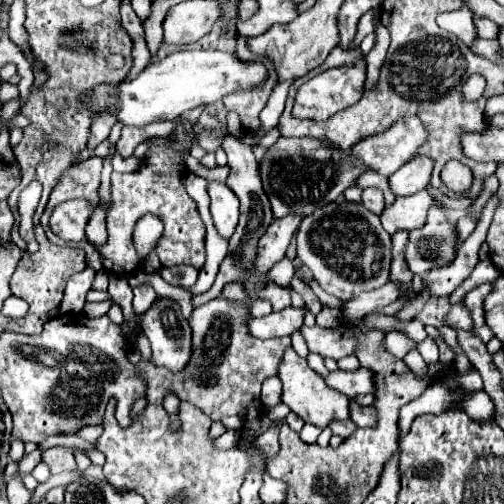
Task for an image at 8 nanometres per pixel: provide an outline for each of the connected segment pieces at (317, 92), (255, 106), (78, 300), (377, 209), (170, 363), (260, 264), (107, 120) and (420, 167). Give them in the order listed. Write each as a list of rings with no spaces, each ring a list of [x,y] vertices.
[[[360,59],[354,65],[348,67],[340,67],[336,71],[324,71],[316,77],[312,77],[306,85],[302,85],[296,93],[296,101],[294,101],[294,117],[300,119],[328,119],[330,115],[334,115],[336,111],[354,105],[362,91],[364,91],[364,81],[366,81],[366,63],[364,59]]]
[[[268,67],[268,83],[264,83],[260,89],[252,89],[252,91],[244,91],[244,93],[236,93],[232,95],[232,99],[224,99],[224,107],[228,111],[236,111],[240,121],[242,121],[242,129],[244,133],[260,133],[262,123],[260,123],[260,111],[264,109],[272,89],[276,87],[278,77],[274,75],[274,67]]]
[[[86,267],[84,271],[80,271],[68,279],[64,299],[60,303],[62,313],[80,313],[82,311],[84,301],[86,301],[86,293],[90,291],[94,275],[96,275],[96,271]]]
[[[376,187],[364,189],[364,193],[362,193],[362,203],[364,203],[364,207],[368,207],[374,215],[380,215],[380,213],[384,211],[384,207],[386,207],[382,191],[376,189]]]
[[[160,299],[158,303],[154,303],[150,307],[150,311],[144,315],[142,319],[142,329],[146,333],[146,337],[152,343],[152,357],[150,361],[156,367],[166,367],[168,371],[176,373],[182,371],[188,363],[190,363],[190,355],[192,355],[192,329],[188,325],[188,321],[182,317],[182,313],[176,313],[178,305],[172,299]]]
[[[286,215],[284,219],[276,219],[268,227],[268,231],[258,243],[258,257],[256,257],[256,267],[262,273],[270,271],[272,265],[284,257],[290,239],[296,233],[302,219],[304,219],[302,215]]]
[[[115,110],[110,113],[105,113],[95,117],[93,125],[90,128],[90,135],[87,142],[87,147],[94,149],[102,141],[108,138],[111,128],[117,122],[115,118]]]
[[[428,157],[410,159],[394,175],[390,175],[390,189],[394,191],[394,195],[414,195],[430,185],[432,169],[434,163]]]

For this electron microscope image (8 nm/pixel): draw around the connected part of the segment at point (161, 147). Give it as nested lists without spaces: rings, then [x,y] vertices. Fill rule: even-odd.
[[[154,137],[154,139],[150,139],[152,147],[146,153],[146,157],[142,159],[138,171],[134,171],[134,173],[112,173],[111,187],[114,203],[112,203],[112,209],[108,213],[108,243],[106,245],[94,244],[106,271],[126,275],[126,273],[132,273],[139,267],[140,260],[138,260],[133,245],[132,233],[136,221],[140,217],[144,217],[146,213],[160,217],[160,221],[164,223],[164,233],[158,241],[156,253],[166,267],[192,265],[198,271],[204,267],[204,235],[206,235],[206,229],[204,229],[204,223],[198,215],[196,203],[188,197],[188,193],[184,191],[184,185],[182,185],[188,149],[176,151],[174,143],[176,141],[172,141],[168,137]],[[107,253],[114,253],[116,261],[111,261],[111,257],[109,261]]]

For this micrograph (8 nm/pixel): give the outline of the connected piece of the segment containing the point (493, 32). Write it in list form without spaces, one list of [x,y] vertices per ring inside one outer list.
[[[474,19],[476,29],[478,29],[478,37],[482,39],[496,39],[498,35],[498,25],[492,23],[490,19]]]

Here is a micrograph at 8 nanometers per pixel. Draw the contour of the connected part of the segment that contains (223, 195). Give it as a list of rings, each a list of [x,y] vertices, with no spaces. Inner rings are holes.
[[[216,181],[208,183],[208,195],[212,199],[210,211],[216,231],[220,237],[230,239],[238,223],[238,205],[240,205],[238,197],[230,191],[226,183],[216,183]]]

